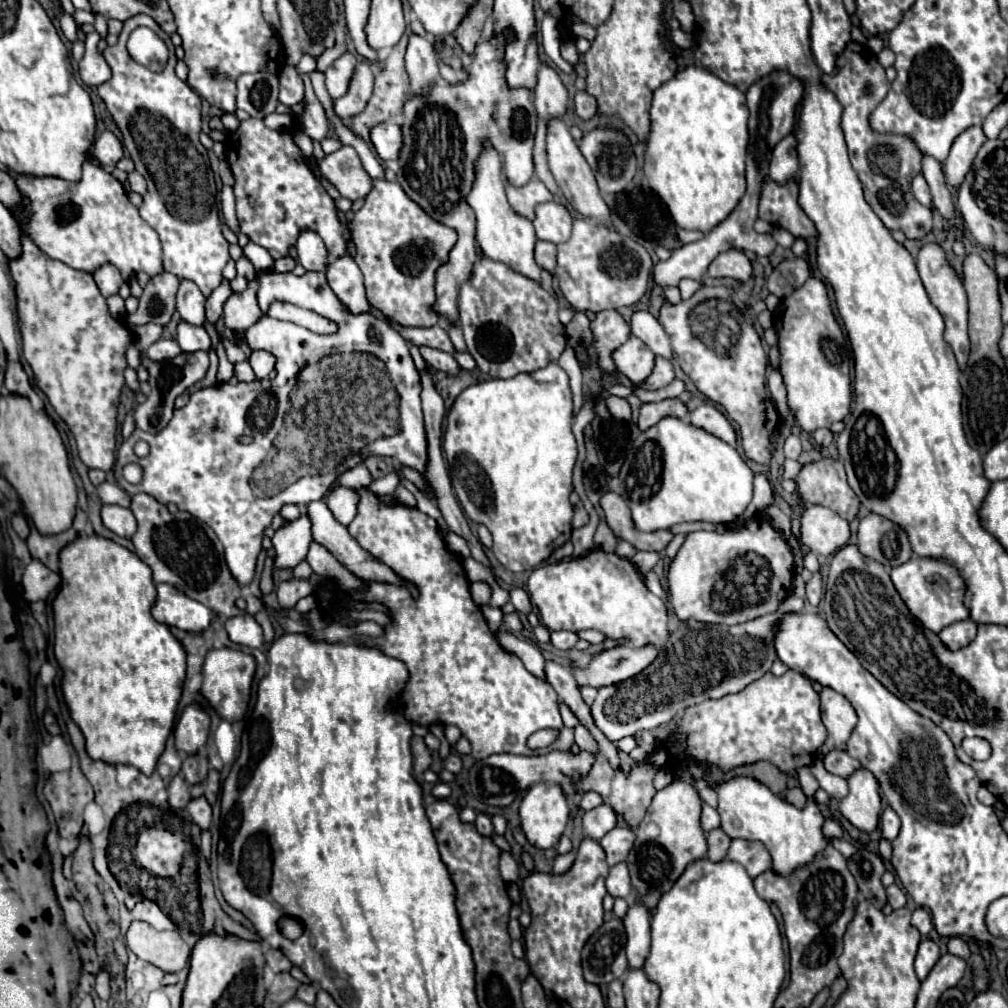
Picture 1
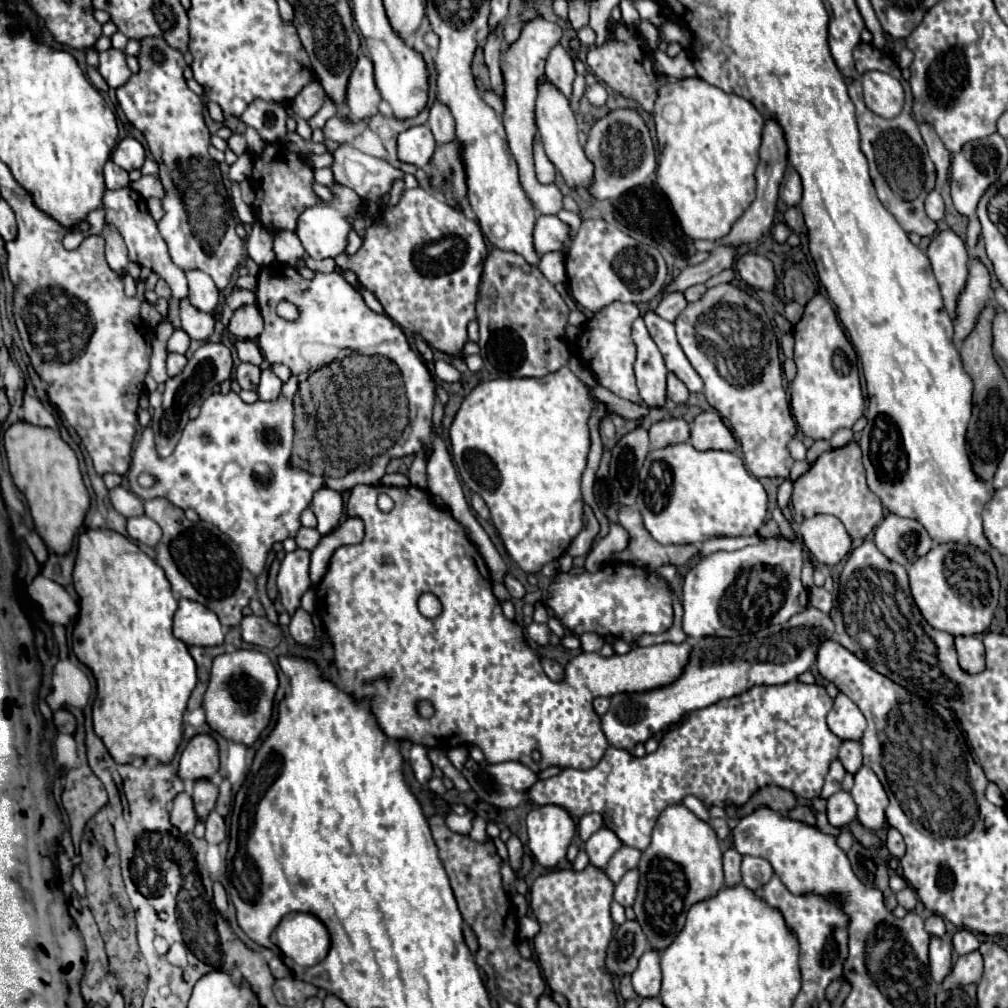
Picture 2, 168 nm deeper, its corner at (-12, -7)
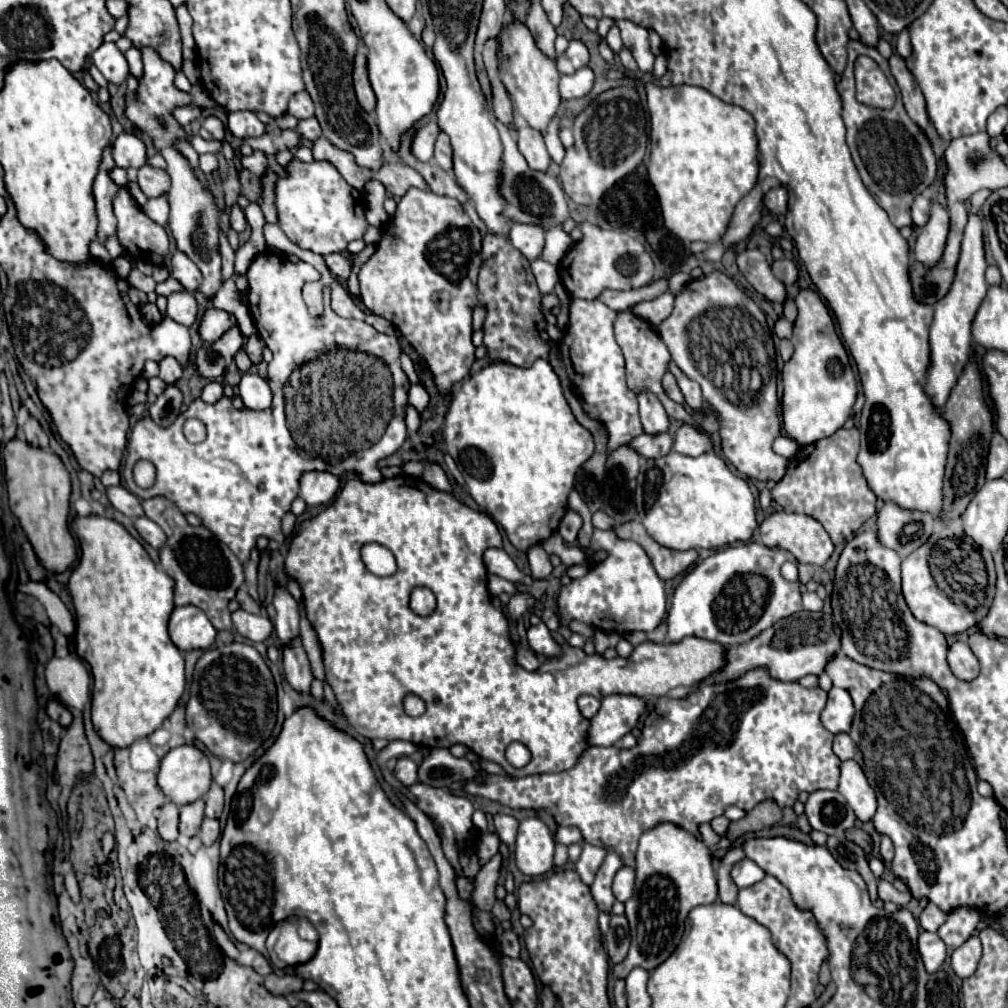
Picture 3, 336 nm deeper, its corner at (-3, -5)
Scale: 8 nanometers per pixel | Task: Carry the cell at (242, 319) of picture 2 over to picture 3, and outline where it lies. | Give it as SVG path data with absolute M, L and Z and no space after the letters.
M208 306L200 320L200 338L204 342L216 342L226 330L230 330L236 324L236 318L224 310Z

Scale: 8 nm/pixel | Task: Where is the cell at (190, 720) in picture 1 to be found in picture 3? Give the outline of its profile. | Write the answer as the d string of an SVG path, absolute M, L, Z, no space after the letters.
M178 746L162 758L158 786L176 806L192 804L194 800L204 798L210 784L210 764L198 748Z

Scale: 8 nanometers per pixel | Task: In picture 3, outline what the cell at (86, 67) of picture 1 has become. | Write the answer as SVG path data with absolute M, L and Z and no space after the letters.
M104 42L92 54L92 62L102 72L102 76L112 84L122 84L130 72L124 54L118 50L114 42Z

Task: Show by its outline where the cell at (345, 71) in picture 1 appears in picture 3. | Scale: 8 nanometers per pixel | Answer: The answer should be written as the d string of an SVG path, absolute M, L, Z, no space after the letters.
M358 52L356 58L354 58L354 74L352 74L352 78L354 78L354 90L356 90L360 106L366 112L374 112L374 108L376 108L376 96L374 96L374 90L372 90L370 80L368 80L366 54L364 52Z

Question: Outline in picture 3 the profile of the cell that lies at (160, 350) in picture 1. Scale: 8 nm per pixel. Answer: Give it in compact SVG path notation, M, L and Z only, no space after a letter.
M164 358L160 362L160 378L166 384L176 384L176 380L182 378L182 366L174 358Z

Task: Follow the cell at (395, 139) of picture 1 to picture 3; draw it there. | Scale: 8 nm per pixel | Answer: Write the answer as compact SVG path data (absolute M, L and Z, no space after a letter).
M426 124L424 128L420 128L414 136L414 142L412 142L412 152L418 160L422 162L428 162L434 154L434 142L440 134L440 126L438 124Z

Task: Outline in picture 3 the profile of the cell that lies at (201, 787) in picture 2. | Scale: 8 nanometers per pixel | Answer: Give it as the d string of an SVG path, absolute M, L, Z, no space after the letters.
M196 800L188 806L182 806L180 808L180 834L182 836L196 836L200 832L200 826L202 826L202 820L204 820L204 800Z

